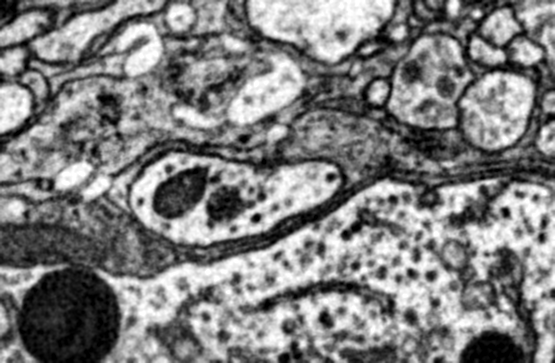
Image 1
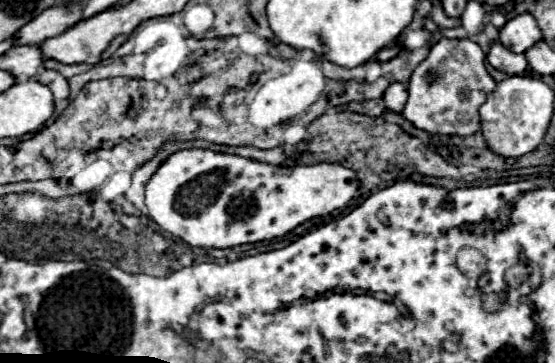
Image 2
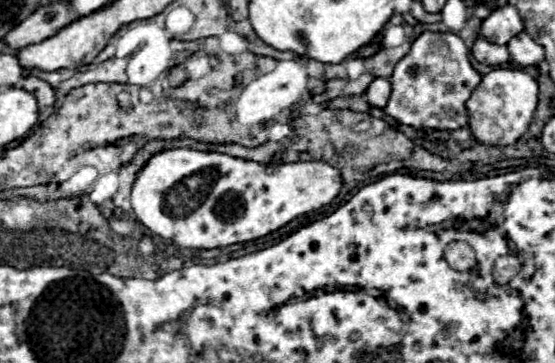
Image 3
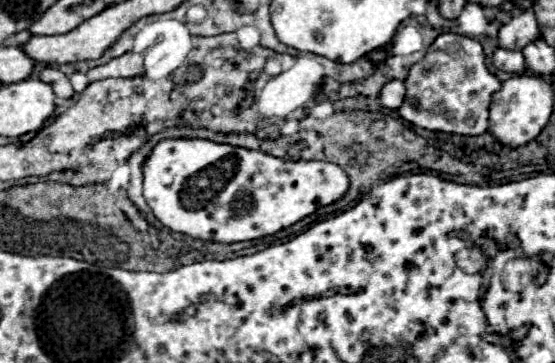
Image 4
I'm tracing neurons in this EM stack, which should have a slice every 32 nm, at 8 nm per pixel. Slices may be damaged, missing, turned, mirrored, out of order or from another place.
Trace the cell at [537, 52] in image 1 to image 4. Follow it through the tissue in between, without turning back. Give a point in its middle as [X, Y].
[540, 58]

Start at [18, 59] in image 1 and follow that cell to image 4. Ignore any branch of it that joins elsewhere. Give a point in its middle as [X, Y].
[10, 65]

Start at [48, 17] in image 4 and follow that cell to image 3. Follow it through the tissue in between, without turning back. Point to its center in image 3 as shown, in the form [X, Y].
[42, 24]

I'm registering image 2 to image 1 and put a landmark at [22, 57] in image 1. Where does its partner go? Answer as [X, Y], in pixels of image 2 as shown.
[42, 57]

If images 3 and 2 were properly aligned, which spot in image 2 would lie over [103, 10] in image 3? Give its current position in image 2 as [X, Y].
[122, 5]

